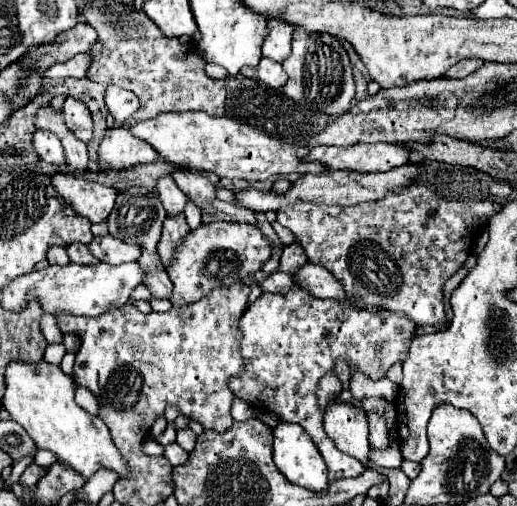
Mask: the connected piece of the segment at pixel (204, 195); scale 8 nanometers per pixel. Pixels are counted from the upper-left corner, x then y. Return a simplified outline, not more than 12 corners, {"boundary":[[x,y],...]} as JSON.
{"boundary":[[177,167],[177,187],[197,207],[215,201],[215,185],[201,173]]}

